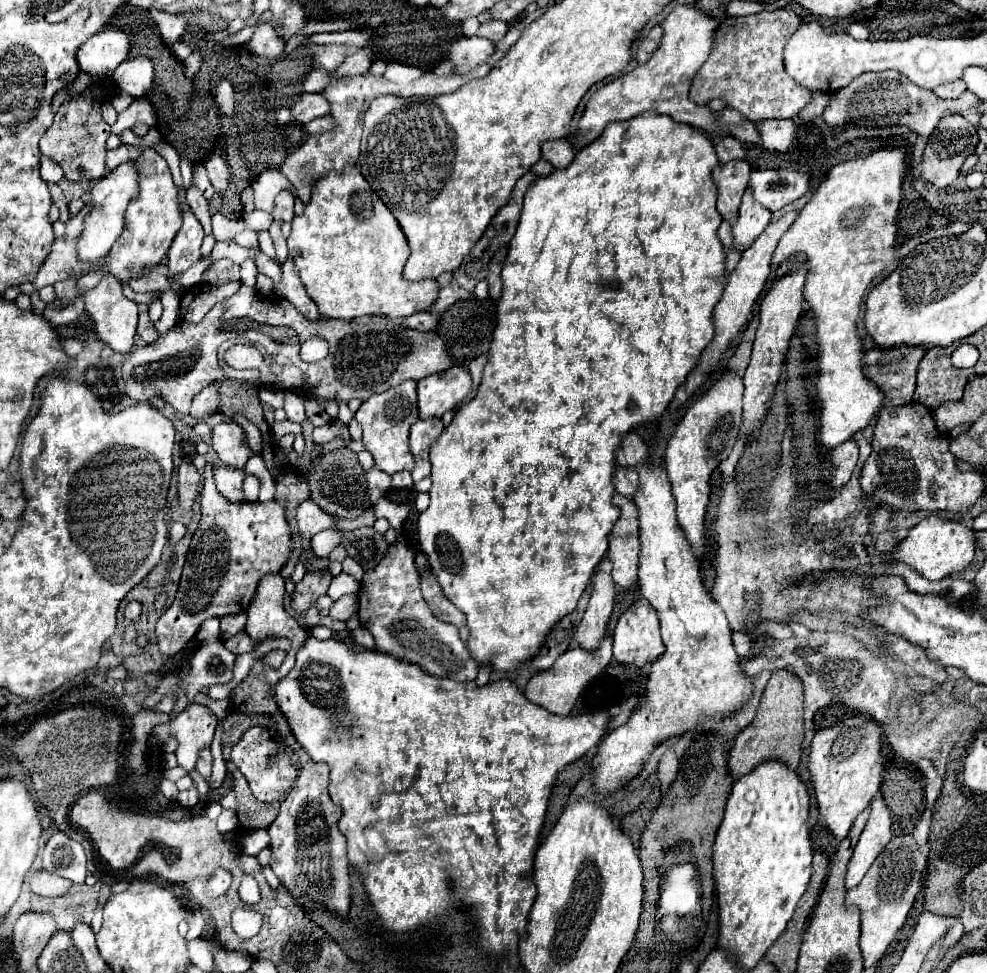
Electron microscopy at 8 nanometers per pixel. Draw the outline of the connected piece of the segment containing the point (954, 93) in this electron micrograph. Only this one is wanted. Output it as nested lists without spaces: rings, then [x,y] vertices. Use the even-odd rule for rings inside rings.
[[[954,80],[954,82],[950,82],[950,84],[938,86],[934,92],[936,92],[936,96],[940,96],[940,98],[958,98],[964,90],[966,90],[964,82],[962,82],[962,80]]]

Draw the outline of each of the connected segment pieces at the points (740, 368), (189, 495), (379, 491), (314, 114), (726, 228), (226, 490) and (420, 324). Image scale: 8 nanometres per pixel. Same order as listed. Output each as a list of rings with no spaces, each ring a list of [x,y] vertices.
[[[754,314],[742,334],[740,344],[736,346],[730,362],[728,362],[728,370],[736,372],[736,374],[744,374],[748,362],[750,362],[750,350],[752,350],[752,342],[754,342],[754,332],[756,332],[756,324],[758,324],[758,314]]]
[[[182,460],[178,466],[178,500],[184,510],[190,510],[200,492],[200,474],[190,460]]]
[[[378,468],[368,470],[366,480],[368,480],[368,490],[370,490],[370,500],[372,502],[382,498],[390,488],[390,474],[386,474],[386,472],[378,470]]]
[[[300,94],[294,104],[290,106],[290,112],[292,112],[292,118],[296,124],[306,124],[314,118],[320,118],[320,116],[326,116],[330,110],[328,106],[328,100],[322,96],[322,94]]]
[[[723,219],[718,230],[717,230],[717,235],[719,236],[722,244],[725,248],[731,249],[733,246],[733,238],[732,238],[732,233],[731,233],[731,226],[730,224]]]
[[[216,468],[214,470],[214,482],[218,490],[228,498],[230,502],[246,502],[242,482],[244,482],[244,470],[238,468]]]
[[[416,312],[412,316],[406,318],[404,322],[408,328],[414,328],[414,330],[436,330],[438,326],[438,314],[430,314],[430,312]]]

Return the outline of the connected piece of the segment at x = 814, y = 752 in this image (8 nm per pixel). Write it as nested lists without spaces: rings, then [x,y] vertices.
[[[864,716],[846,718],[834,726],[816,732],[810,746],[810,780],[818,800],[820,818],[842,840],[850,832],[856,816],[878,794],[884,780],[884,756],[882,756],[882,726]]]

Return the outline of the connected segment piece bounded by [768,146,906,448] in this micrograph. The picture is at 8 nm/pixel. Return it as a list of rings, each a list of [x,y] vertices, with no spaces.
[[[900,146],[878,148],[862,158],[852,158],[836,164],[826,180],[812,194],[808,204],[800,210],[796,222],[788,228],[788,232],[780,238],[778,248],[774,252],[774,266],[768,280],[774,278],[776,266],[786,260],[794,252],[804,252],[808,256],[810,272],[806,276],[804,296],[810,308],[818,318],[818,354],[820,354],[820,376],[816,382],[818,400],[822,406],[820,414],[820,440],[824,446],[834,448],[848,438],[852,438],[858,430],[866,428],[872,418],[882,410],[884,394],[878,386],[868,382],[864,376],[864,346],[856,328],[856,320],[860,314],[860,302],[870,286],[870,282],[880,276],[898,256],[896,250],[896,216],[902,202],[902,182],[906,172],[906,150]]]

